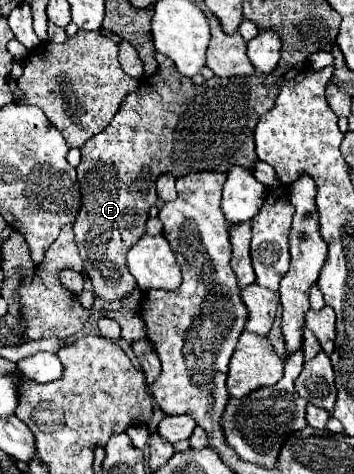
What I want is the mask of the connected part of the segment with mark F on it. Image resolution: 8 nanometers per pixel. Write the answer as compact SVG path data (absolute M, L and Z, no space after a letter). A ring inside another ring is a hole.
M305 48L305 52L301 52L301 58L299 58L299 68L285 68L283 64L279 64L275 68L275 72L271 76L259 76L259 74L251 74L251 76L235 76L235 78L211 78L207 82L203 82L201 86L193 84L189 78L181 76L173 62L163 56L163 54L157 54L157 72L155 74L143 74L139 78L139 86L135 92L129 92L125 96L125 100L121 102L119 106L119 112L113 116L113 120L109 122L109 126L105 130L101 130L97 136L89 138L83 146L81 146L81 164L77 166L77 178L79 178L79 184L81 184L81 208L79 208L79 216L75 220L75 242L81 250L81 256L83 256L83 262L85 262L85 272L87 276L91 278L93 282L93 292L107 300L107 302L113 302L113 300L121 300L125 298L127 294L131 294L135 288L137 288L137 282L135 278L129 274L129 268L127 268L127 252L129 248L145 234L145 222L149 218L149 208L155 204L155 180L163 174L163 172L183 172L183 174L191 174L191 172L229 172L233 166L243 166L247 170L253 170L255 162L257 162L257 154L255 154L255 144L253 144L253 130L255 130L255 124L259 120L261 114L269 112L275 104L275 98L279 94L279 84L281 84L281 78L285 78L287 74L293 74L293 72L301 72L303 70L303 62L307 60L311 52Z

